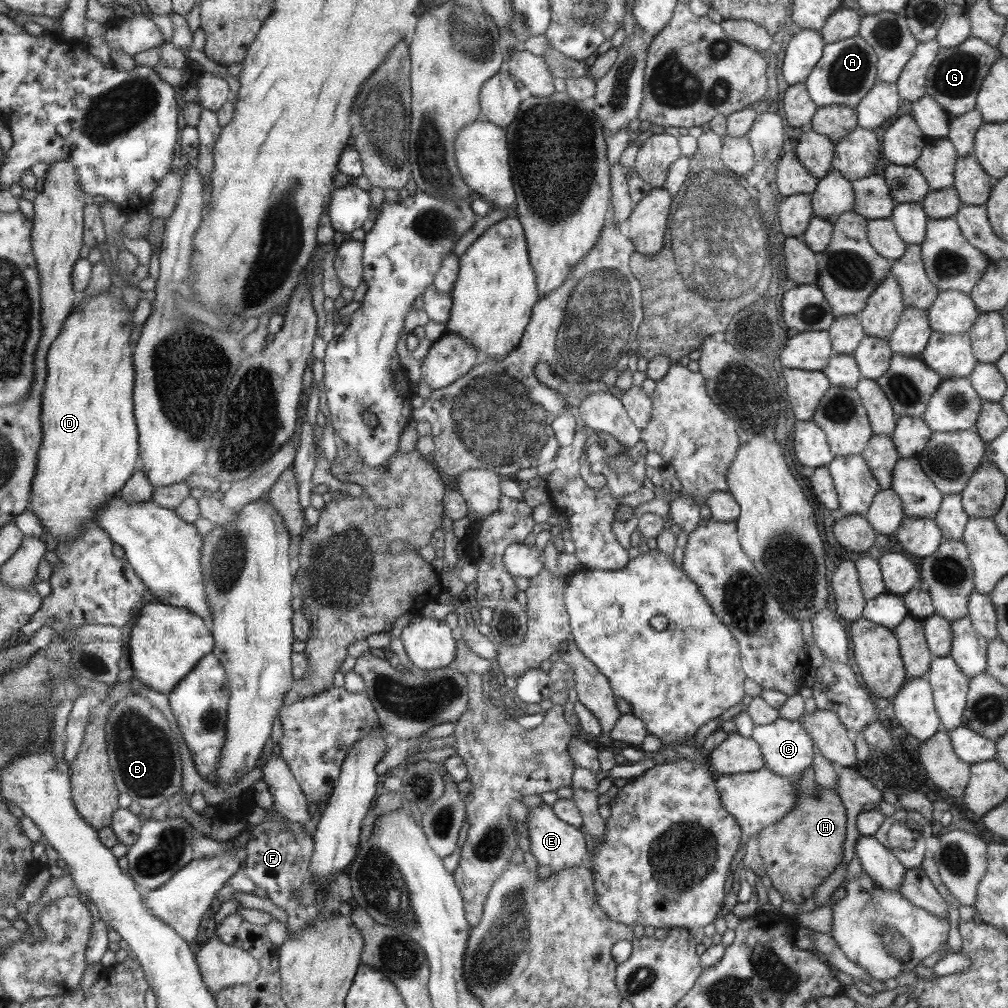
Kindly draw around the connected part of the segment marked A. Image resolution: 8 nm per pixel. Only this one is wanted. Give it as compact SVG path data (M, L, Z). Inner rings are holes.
M860 35L826 44L824 56L804 83L808 88L810 98L819 108L836 104L855 109L878 84L877 62L879 60L877 51Z

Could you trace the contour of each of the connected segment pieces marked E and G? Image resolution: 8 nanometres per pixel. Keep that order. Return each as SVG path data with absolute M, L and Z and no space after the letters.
M544 803L529 808L527 823L530 851L537 859L538 864L550 866L554 873L584 865L584 860L588 856L588 848L586 848L582 829L558 818L552 806Z
M970 36L956 48L942 48L926 76L928 94L937 99L952 117L973 111L977 104L977 93L989 77L989 70L1001 57L1001 51L997 47L990 46L985 39L974 36Z

